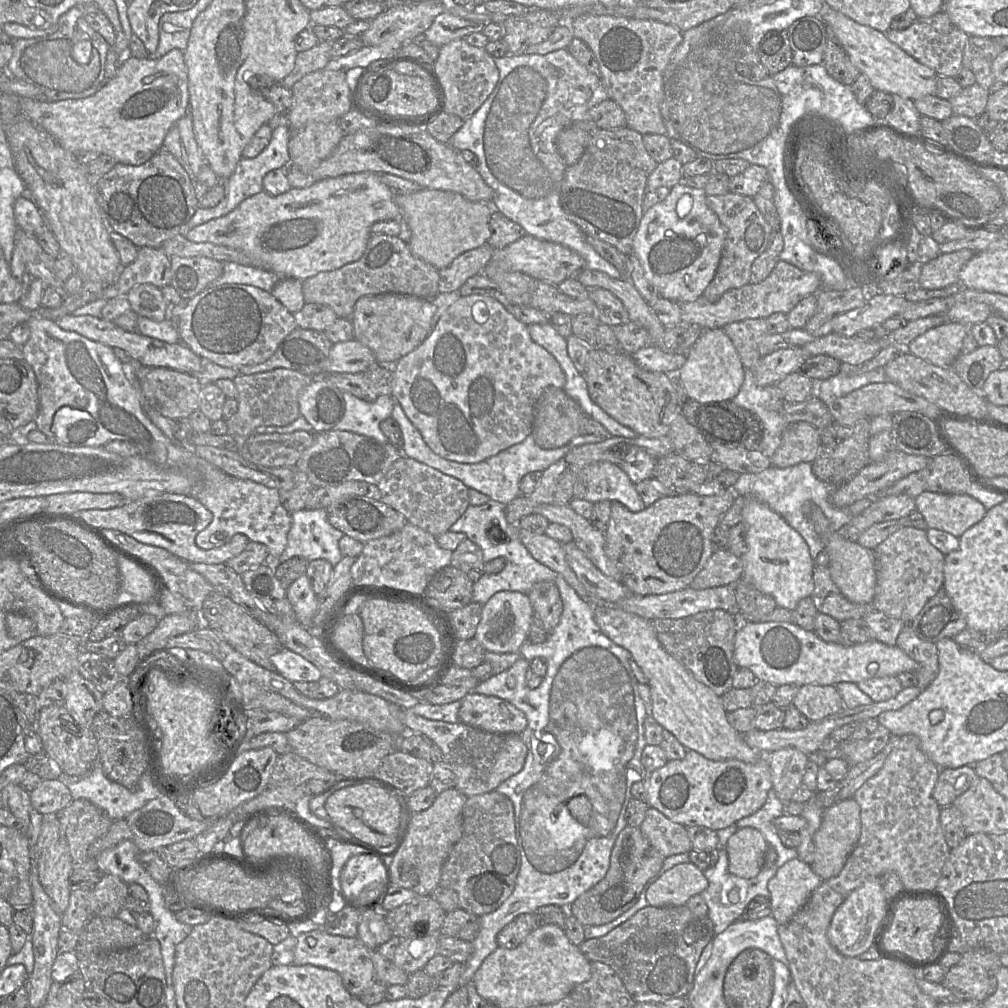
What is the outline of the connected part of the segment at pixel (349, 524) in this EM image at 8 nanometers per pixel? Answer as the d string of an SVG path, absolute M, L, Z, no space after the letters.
M348 495L326 509L329 523L362 543L389 536L407 523L392 507L366 496Z

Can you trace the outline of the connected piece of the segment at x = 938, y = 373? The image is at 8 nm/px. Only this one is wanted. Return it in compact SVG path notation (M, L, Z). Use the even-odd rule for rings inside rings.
M905 352L889 361L883 369L888 382L925 398L941 410L954 411L974 417L988 416L986 399L971 390L950 367L938 367L909 352Z

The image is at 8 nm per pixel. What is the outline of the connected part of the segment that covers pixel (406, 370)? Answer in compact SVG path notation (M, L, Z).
M480 294L462 296L440 317L428 337L412 352L399 359L392 367L392 397L398 401L406 416L419 430L426 444L439 456L460 463L478 463L522 442L532 431L537 399L548 387L563 389L566 378L557 360L530 337L527 325L510 314L501 298Z

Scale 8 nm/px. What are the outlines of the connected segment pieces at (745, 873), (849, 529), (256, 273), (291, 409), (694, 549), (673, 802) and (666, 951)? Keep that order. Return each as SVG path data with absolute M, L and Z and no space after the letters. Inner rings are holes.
M738 829L724 847L729 860L729 872L745 879L756 877L764 865L768 847L768 842L758 829Z
M907 495L882 496L837 532L845 539L857 542L860 534L872 525L907 517L914 509L915 499Z
M223 262L223 273L210 286L224 284L250 285L271 292L273 287L282 278L263 267L241 265L235 262Z
M277 368L267 372L238 374L233 382L238 391L238 410L227 420L228 434L248 438L259 426L287 426L300 416L299 395L313 378L298 371Z
M733 490L713 496L694 493L662 495L639 512L631 512L620 502L611 502L610 518L604 533L604 552L620 571L621 583L632 594L640 596L665 594L688 587L713 554L712 533L719 525L720 518L734 503L735 496Z
M687 750L682 760L670 760L646 777L649 807L685 827L704 826L711 830L727 828L757 812L772 789L767 755L755 763L736 759L714 761L694 750Z
M648 905L606 935L584 940L579 949L590 962L599 961L610 966L636 1003L660 1004L669 999L687 997L693 988L695 967L701 953L714 936L714 926L710 918L694 914L686 905Z

